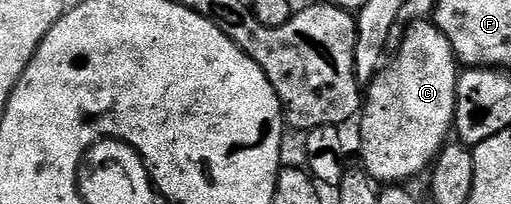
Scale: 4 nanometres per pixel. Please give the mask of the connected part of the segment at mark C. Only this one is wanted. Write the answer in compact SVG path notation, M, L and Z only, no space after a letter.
M432 19L415 20L404 29L404 32L405 37L401 40L401 49L398 50L397 57L393 61L390 59L369 81L363 96L363 107L359 113L361 160L365 163L362 164L364 171L368 172L374 181L385 186L409 182L405 180L419 175L424 168L426 171L454 131L459 61L453 53L451 42L447 42L447 38L437 29Z

